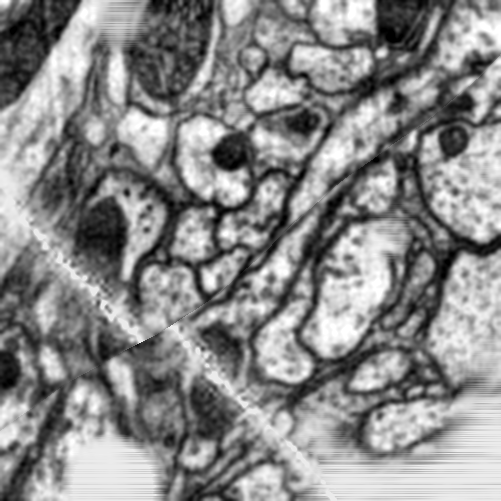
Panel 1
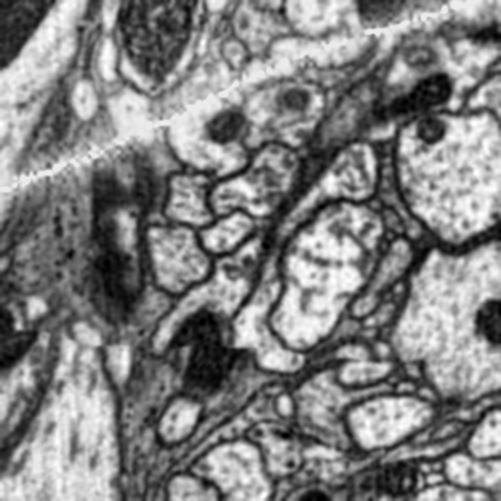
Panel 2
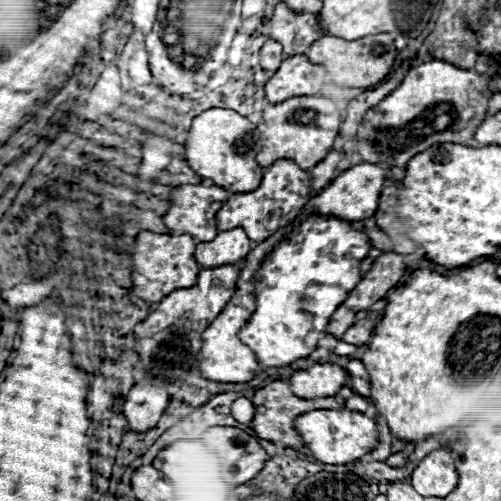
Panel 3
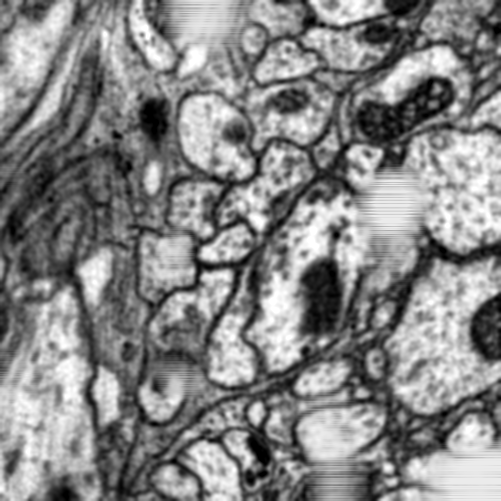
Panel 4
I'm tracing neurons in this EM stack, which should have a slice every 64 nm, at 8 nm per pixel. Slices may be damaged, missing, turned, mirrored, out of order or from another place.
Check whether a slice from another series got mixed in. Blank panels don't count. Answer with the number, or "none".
none

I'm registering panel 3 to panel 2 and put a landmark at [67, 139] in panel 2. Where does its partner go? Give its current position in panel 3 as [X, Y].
[71, 129]

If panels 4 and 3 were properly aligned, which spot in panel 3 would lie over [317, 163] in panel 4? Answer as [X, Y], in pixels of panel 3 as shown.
[316, 187]

